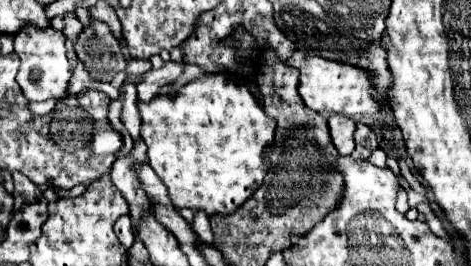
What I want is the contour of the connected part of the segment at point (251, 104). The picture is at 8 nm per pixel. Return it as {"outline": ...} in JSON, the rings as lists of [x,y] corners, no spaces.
{"outline":[[[226,73],[206,75],[180,87],[176,95],[156,95],[148,103],[138,103],[138,109],[142,115],[142,139],[148,145],[148,163],[166,183],[176,209],[188,207],[204,211],[210,217],[216,213],[234,213],[262,187],[268,171],[262,151],[274,139],[276,121],[262,111],[256,97],[238,79]]]}

